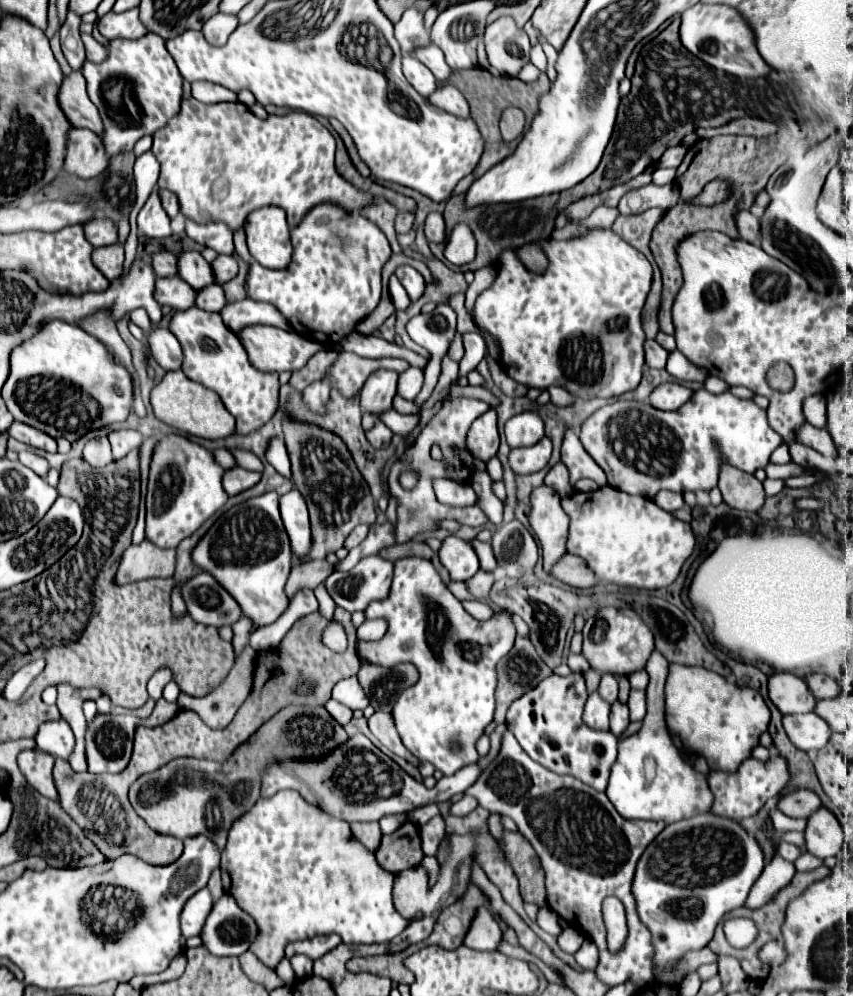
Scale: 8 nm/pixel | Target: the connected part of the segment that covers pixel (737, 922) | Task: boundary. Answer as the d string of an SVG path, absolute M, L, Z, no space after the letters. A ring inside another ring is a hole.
M734 918L724 922L724 934L734 948L746 948L756 940L758 926L750 918Z

